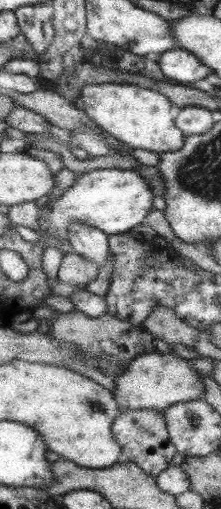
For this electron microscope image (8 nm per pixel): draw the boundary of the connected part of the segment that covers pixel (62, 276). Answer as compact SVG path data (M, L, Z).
M71 251L62 257L56 273L58 282L85 288L90 281L97 277L98 268L92 262L86 261L82 255Z

